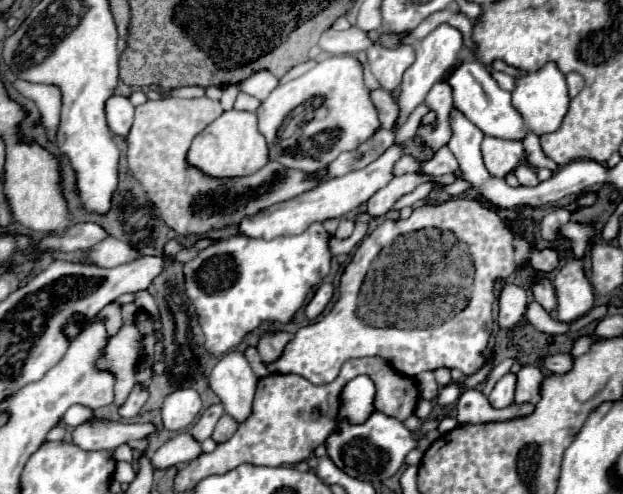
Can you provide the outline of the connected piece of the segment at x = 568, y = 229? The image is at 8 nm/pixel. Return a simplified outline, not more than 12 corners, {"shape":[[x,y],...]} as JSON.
{"shape":[[566,224],[559,229],[572,242],[576,260],[582,260],[588,250],[592,226]]}

